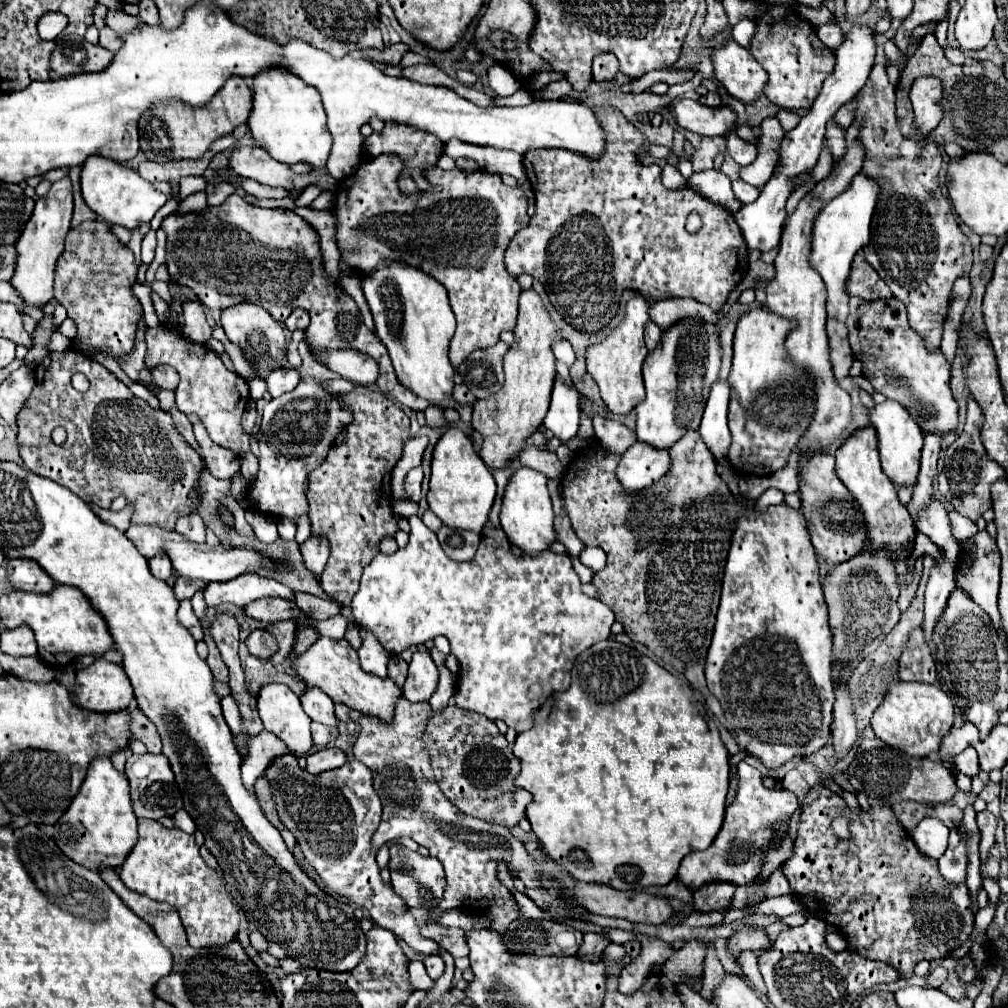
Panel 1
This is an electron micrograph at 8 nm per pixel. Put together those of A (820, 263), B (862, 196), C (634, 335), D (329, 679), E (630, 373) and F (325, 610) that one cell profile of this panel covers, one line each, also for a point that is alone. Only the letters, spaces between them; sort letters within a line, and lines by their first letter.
A B
C E
D
F

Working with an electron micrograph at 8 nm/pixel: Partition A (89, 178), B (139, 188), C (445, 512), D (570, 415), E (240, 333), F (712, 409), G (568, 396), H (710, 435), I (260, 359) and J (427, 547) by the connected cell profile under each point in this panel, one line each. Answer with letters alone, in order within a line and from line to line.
A B
C
D G
E I
F H
J

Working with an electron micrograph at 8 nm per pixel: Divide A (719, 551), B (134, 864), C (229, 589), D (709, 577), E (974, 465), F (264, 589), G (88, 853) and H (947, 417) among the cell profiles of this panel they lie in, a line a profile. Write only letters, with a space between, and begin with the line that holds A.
A D
B
C F
E
G
H

